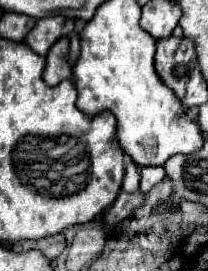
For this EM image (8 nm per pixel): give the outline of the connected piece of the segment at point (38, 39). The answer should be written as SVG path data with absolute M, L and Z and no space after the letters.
M50 16L50 18L42 18L36 22L34 30L26 36L26 44L40 56L46 56L46 50L50 50L50 46L62 38L62 36L70 36L74 32L74 20L64 18L64 16Z

